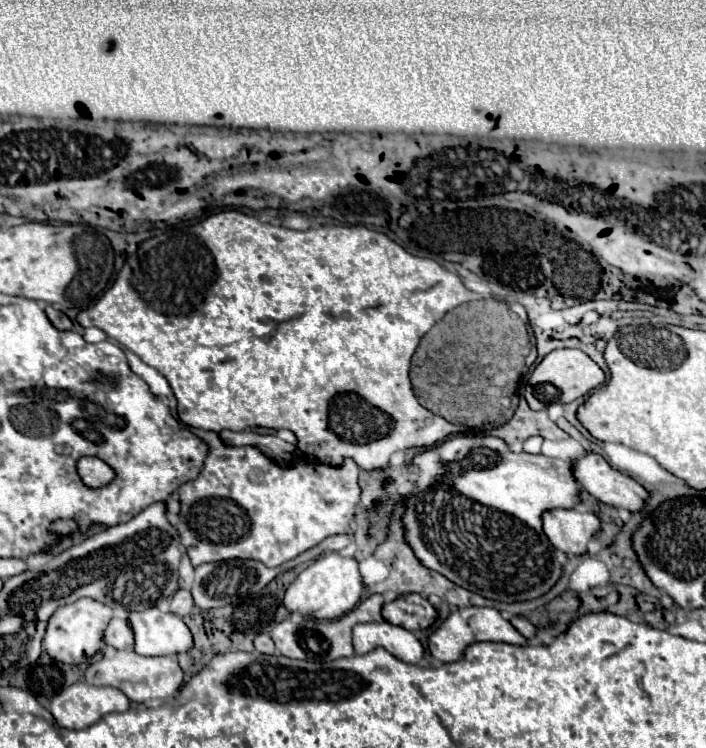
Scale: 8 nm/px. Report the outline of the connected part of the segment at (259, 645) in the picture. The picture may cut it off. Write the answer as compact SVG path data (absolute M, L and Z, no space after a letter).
M260 634L256 636L254 640L254 648L262 654L274 654L274 644L272 644L272 638L268 634Z

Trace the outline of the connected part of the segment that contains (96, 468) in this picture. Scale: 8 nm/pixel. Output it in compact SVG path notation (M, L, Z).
M80 458L78 474L90 488L102 488L116 476L114 470L100 458Z

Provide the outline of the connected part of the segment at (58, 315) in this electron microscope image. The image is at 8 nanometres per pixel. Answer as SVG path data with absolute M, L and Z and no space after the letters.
M46 306L46 316L58 330L72 330L72 322L64 312L58 312L52 306Z

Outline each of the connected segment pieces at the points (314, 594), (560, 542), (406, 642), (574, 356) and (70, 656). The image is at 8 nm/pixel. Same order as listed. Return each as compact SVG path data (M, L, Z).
M328 552L312 562L306 570L298 574L298 578L288 586L284 596L284 606L290 612L300 612L304 616L332 620L350 612L362 598L364 584L358 570L356 558L346 558L340 552Z
M552 508L544 512L542 524L544 524L544 534L548 536L552 546L562 550L564 554L574 554L574 556L586 554L588 540L600 530L600 520L592 512L580 512L576 508Z
M388 622L356 624L352 630L352 644L356 654L366 654L382 646L398 660L410 664L416 664L424 656L424 648L412 632Z
M564 348L564 350L552 350L550 354L544 356L544 360L534 368L530 380L528 380L528 388L524 392L524 398L528 402L528 406L532 410L544 410L550 402L560 402L560 404L568 404L580 396L584 396L586 392L594 390L596 386L600 386L604 382L604 372L600 370L600 366L586 356L582 350L576 348Z
M76 600L76 604L64 604L52 614L48 620L46 636L44 636L44 650L58 662L66 664L80 664L104 648L104 628L112 618L112 608L100 604L98 600Z

